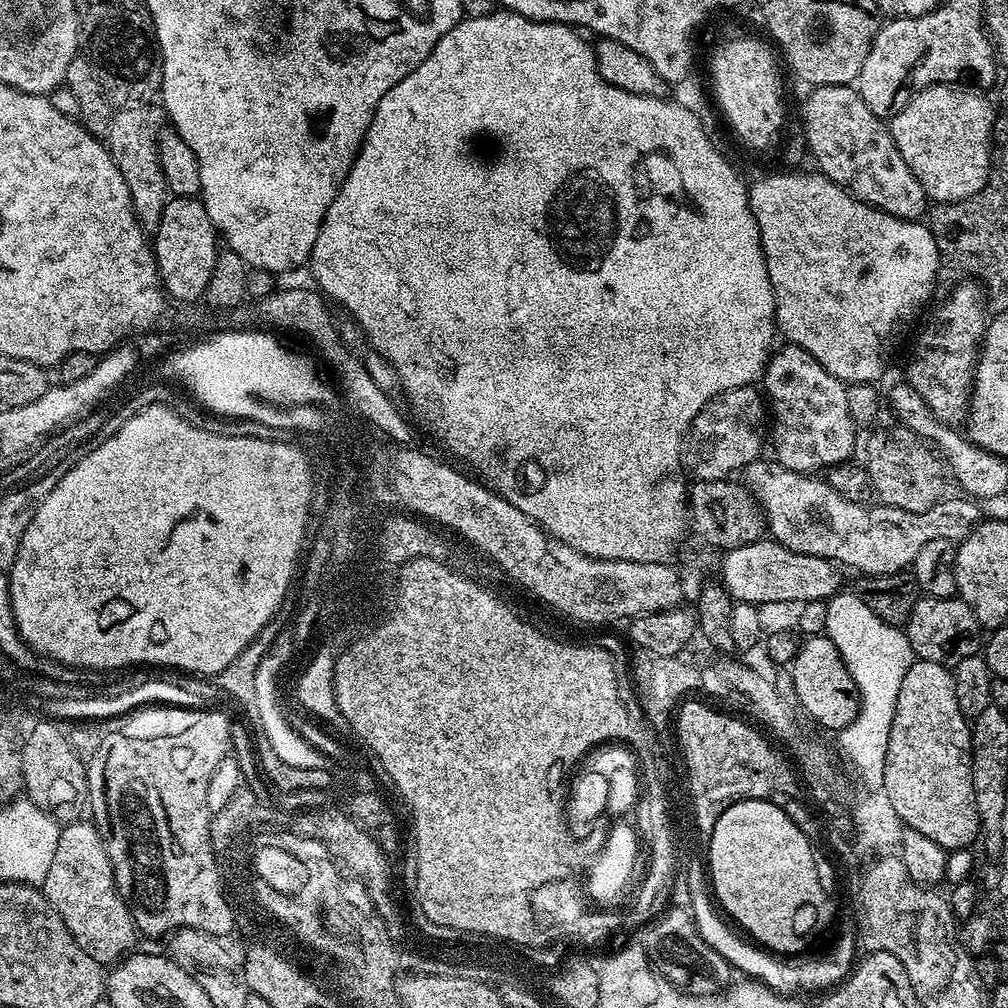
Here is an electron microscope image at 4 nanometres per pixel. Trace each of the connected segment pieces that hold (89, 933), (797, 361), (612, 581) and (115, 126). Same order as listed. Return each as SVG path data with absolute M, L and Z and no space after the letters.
M81 818L75 824L63 825L58 838L58 846L54 854L47 857L46 864L48 864L48 869L44 872L42 891L72 936L87 950L87 953L99 964L110 961L113 963L123 954L129 953L135 947L133 944L136 936L138 937L138 929L129 913L128 905L117 890L112 863L108 856L108 846L96 824Z
M784 344L768 358L762 375L762 388L770 411L770 432L774 442L774 458L784 467L807 474L826 470L836 464L847 463L856 448L856 422L849 410L847 385L826 371L806 349Z
M513 504L508 510L508 516L504 518L506 526L500 526L502 534L494 534L494 538L482 538L482 542L474 542L471 547L485 553L513 580L524 588L529 588L544 604L553 604L564 616L572 620L581 620L584 624L608 624L612 619L627 621L629 618L644 616L647 612L654 612L654 606L648 606L648 582L638 580L638 568L642 568L642 562L630 562L629 560L595 560L593 556L582 554L566 542L554 538L545 532L539 524L536 524L522 510L518 510Z
M145 102L113 111L112 125L106 137L106 147L112 153L112 161L126 182L126 190L130 190L136 221L145 230L156 229L162 210L166 210L170 199L166 178L162 178L162 166L158 162L158 142L160 133L166 128L166 113L163 107L156 105L155 108L154 105Z

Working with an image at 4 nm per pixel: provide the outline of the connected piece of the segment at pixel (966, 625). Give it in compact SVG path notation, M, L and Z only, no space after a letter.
M921 595L908 619L906 635L916 660L949 666L962 662L962 658L981 655L986 639L985 629L980 627L978 618L974 618L974 610L970 610L959 595L950 598Z

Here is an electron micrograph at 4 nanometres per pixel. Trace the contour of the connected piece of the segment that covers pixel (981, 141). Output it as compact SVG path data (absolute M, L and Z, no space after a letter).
M933 84L930 88L923 88L918 95L912 99L896 116L891 117L890 131L894 142L898 146L898 150L902 154L902 158L906 162L906 166L910 166L910 170L914 174L914 178L918 178L918 182L922 186L922 190L928 196L929 201L939 202L941 204L949 204L950 202L958 202L962 198L970 198L974 194L978 194L978 190L982 190L982 186L986 186L986 178L988 171L992 165L992 124L995 123L998 112L992 104L980 92L971 92L968 86L953 86L951 84Z

